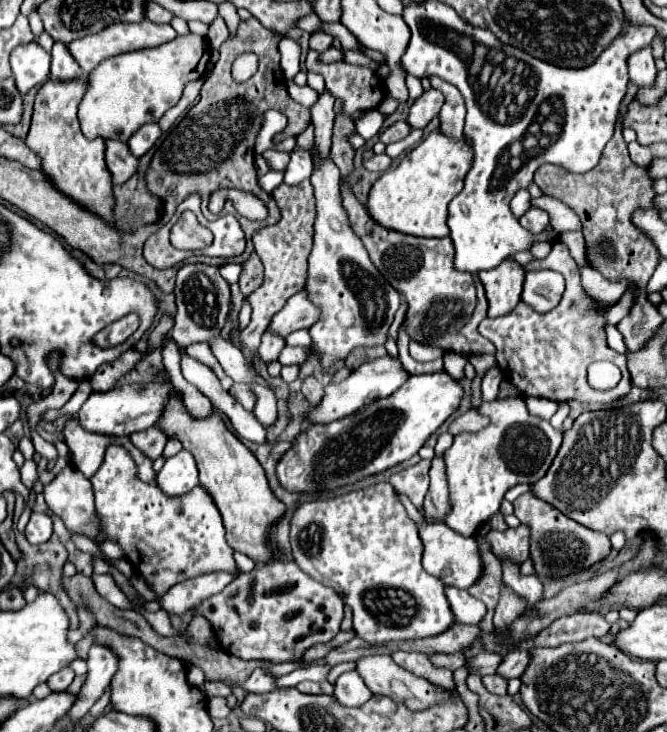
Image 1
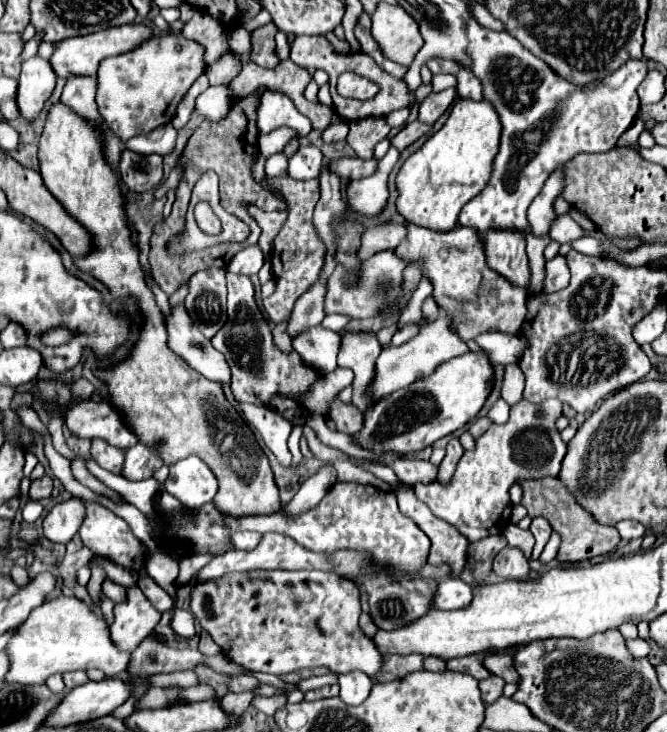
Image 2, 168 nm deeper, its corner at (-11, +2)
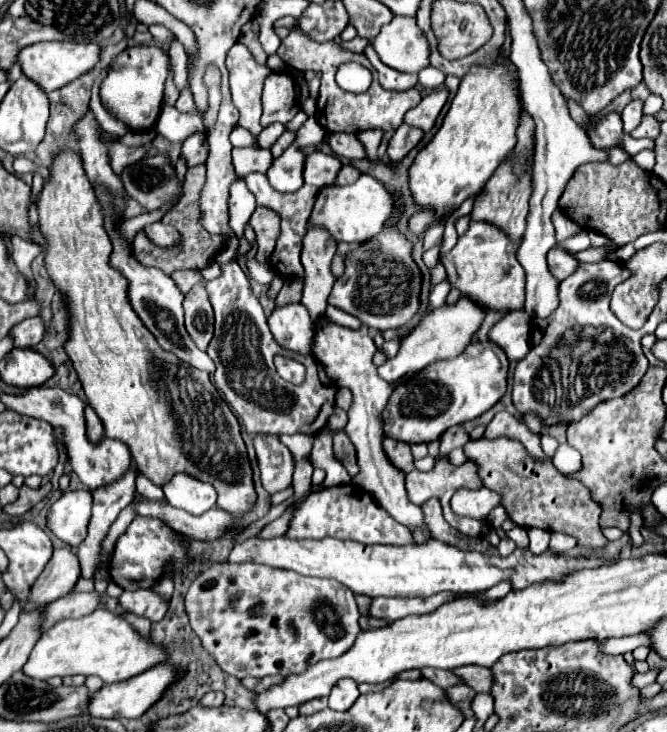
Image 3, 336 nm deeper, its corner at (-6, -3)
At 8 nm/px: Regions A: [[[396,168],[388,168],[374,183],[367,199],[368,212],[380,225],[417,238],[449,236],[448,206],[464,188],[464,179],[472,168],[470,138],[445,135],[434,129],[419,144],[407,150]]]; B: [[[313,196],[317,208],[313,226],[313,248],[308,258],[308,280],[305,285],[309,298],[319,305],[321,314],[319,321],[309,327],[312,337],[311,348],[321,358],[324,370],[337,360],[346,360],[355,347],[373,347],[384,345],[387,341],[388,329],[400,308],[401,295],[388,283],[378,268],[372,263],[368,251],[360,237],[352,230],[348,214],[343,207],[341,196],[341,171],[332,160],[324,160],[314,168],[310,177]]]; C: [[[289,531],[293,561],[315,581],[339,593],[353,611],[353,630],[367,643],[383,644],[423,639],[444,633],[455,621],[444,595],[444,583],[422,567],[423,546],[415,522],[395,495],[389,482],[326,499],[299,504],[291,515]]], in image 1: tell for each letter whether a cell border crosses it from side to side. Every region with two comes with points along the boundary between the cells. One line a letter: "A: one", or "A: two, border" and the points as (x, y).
A: one
B: one
C: one

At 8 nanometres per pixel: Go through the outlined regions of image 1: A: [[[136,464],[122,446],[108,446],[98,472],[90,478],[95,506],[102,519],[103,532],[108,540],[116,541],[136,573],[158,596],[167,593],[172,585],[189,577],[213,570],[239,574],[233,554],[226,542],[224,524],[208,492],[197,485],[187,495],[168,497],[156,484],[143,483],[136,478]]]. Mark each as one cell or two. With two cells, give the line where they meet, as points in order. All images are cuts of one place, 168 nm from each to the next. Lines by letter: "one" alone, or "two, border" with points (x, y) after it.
A: one

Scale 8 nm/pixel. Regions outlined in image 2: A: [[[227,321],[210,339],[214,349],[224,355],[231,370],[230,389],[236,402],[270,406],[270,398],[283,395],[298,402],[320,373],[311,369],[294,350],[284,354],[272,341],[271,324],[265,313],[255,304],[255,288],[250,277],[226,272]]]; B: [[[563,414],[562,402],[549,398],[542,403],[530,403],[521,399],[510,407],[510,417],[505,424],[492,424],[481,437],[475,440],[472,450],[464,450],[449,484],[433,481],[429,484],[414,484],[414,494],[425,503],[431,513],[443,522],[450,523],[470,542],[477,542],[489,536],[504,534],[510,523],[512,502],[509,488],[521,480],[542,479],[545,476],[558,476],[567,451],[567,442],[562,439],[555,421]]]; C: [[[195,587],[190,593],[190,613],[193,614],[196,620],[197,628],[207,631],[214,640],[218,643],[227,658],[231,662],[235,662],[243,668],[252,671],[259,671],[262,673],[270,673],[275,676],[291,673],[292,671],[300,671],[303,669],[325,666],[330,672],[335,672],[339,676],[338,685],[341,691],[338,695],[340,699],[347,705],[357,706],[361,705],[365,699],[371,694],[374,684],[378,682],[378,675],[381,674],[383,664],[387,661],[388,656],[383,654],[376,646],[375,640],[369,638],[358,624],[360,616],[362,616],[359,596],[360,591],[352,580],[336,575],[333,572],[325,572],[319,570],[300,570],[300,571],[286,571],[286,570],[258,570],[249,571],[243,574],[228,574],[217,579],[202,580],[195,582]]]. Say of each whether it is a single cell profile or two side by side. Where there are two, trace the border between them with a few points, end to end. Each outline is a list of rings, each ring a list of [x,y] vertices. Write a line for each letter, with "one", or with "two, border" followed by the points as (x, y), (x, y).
A: one
B: one
C: two, border (338, 674), (360, 670), (375, 682)

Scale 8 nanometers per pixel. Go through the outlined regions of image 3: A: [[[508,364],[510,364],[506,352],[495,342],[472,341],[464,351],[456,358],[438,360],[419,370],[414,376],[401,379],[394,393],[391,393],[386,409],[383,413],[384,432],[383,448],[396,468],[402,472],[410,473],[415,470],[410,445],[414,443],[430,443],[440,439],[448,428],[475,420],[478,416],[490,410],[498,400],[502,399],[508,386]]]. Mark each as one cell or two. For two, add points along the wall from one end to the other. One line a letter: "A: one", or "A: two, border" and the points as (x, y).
A: two, border (385, 436), (392, 436), (405, 441), (409, 445)

